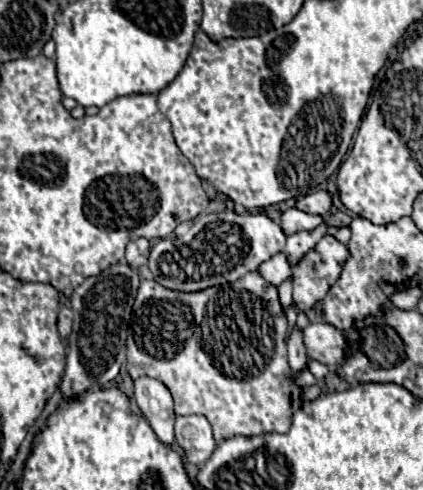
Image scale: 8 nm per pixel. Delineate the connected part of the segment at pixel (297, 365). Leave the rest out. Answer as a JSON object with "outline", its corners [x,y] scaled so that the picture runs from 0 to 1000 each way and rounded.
{"outline":[[[695,671],[686,692],[681,692],[681,741],[686,741],[686,753],[690,753],[695,765],[719,757],[723,745],[728,745],[723,712],[719,712],[719,700],[714,700],[714,680],[704,671]]]}

